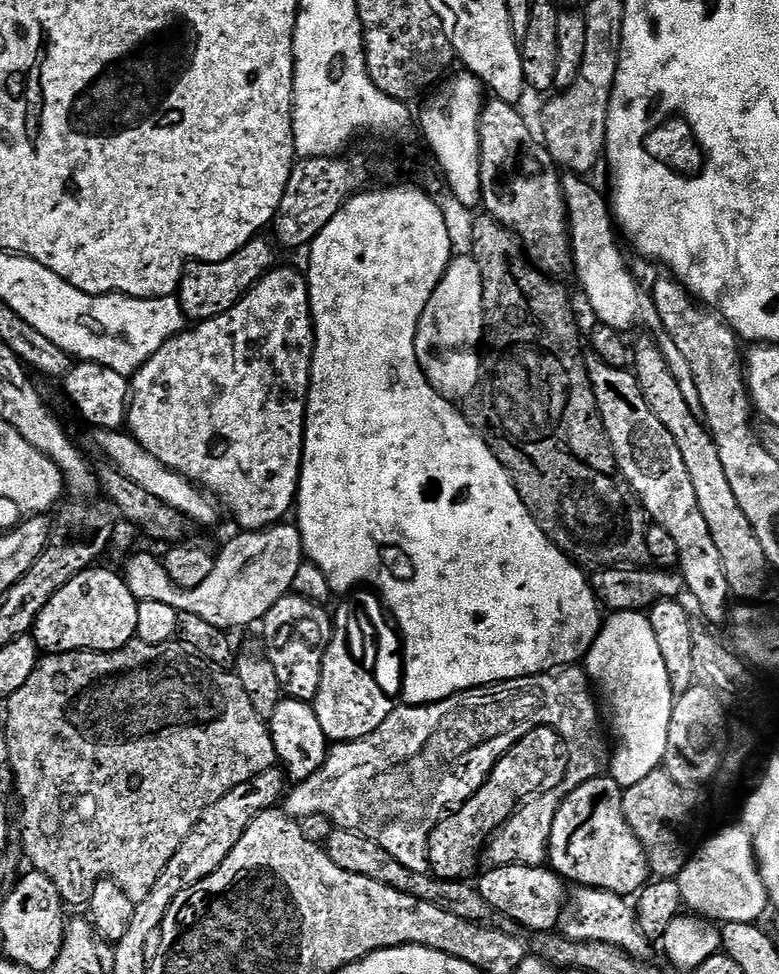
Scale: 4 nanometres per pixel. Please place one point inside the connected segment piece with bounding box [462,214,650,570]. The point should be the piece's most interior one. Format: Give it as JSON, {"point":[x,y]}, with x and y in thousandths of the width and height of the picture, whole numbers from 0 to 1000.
{"point":[685,416]}

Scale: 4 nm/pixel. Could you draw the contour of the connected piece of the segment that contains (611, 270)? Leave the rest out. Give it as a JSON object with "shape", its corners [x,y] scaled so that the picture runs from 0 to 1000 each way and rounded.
{"shape":[[[729,179],[723,182],[724,206],[729,213],[729,239],[734,249],[734,274],[737,284],[745,291],[760,320],[769,332],[783,335],[789,341],[810,342],[810,337],[824,336],[834,342],[850,363],[858,369],[860,384],[870,392],[875,406],[881,409],[886,421],[896,428],[902,428],[901,409],[896,409],[896,396],[891,396],[891,384],[886,384],[886,375],[879,366],[872,361],[865,347],[852,341],[850,326],[845,322],[845,314],[840,314],[836,303],[822,297],[819,289],[811,284],[801,261],[791,248],[793,234],[782,209],[775,201],[760,189],[754,189],[751,182],[745,179]]]}

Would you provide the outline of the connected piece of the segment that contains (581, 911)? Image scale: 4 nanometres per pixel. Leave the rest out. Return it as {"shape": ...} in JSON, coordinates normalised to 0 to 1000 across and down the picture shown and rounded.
{"shape":[[[739,910],[733,913],[719,937],[716,957],[737,967],[778,967],[811,982],[827,984],[833,980],[834,966],[824,959],[822,948],[816,945],[815,931],[802,921],[772,912]]]}

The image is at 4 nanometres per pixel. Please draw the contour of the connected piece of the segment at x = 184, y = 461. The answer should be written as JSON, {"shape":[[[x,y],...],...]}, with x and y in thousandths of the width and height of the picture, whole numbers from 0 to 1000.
{"shape":[[[350,274],[312,306],[290,322],[280,322],[268,329],[258,329],[250,335],[231,341],[218,351],[203,359],[167,387],[167,406],[164,408],[163,443],[203,474],[218,483],[234,487],[240,493],[257,498],[258,501],[276,507],[284,518],[303,529],[309,543],[330,546],[334,542],[348,542],[366,533],[376,525],[380,516],[380,504],[385,501],[385,479],[390,465],[390,430],[395,420],[395,397],[401,387],[401,360],[406,354],[406,344],[401,338],[401,315],[395,301],[395,285],[389,278],[380,275]]]}

